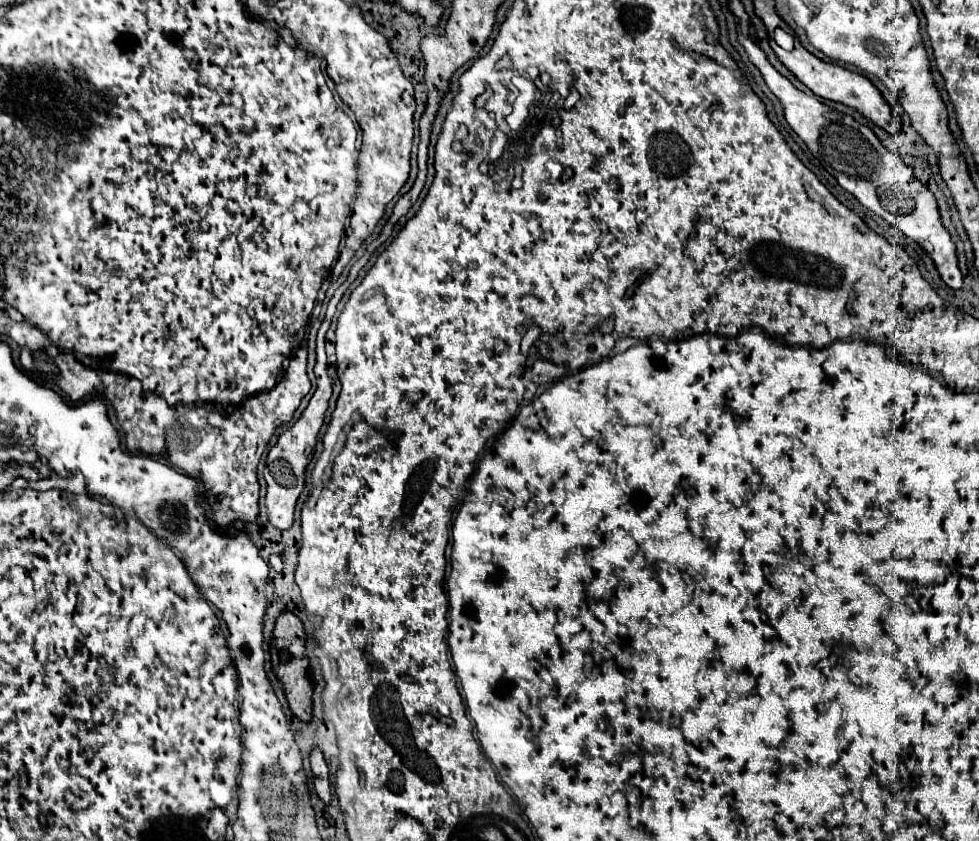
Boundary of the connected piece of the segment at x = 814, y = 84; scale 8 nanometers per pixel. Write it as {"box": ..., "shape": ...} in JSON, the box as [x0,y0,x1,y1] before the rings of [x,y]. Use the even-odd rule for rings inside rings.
{"box":[776,37,900,135],"shape":[[[794,37],[794,51],[790,51],[790,53],[788,53],[788,51],[782,51],[782,53],[776,53],[776,55],[778,55],[780,63],[782,63],[784,67],[788,67],[788,69],[798,77],[798,81],[802,81],[814,95],[818,95],[818,97],[822,97],[822,99],[828,99],[828,101],[844,103],[844,105],[848,105],[848,107],[854,107],[854,109],[860,111],[866,119],[870,119],[870,121],[876,123],[878,127],[886,129],[888,133],[892,133],[892,135],[900,133],[900,123],[896,123],[896,119],[894,119],[894,115],[892,115],[892,111],[890,111],[888,101],[882,97],[882,93],[880,93],[864,75],[854,73],[854,71],[848,71],[848,69],[844,69],[844,67],[840,67],[840,65],[830,65],[830,63],[820,61],[818,57],[814,57],[812,53],[808,53],[808,51],[800,45],[798,37]]]}

